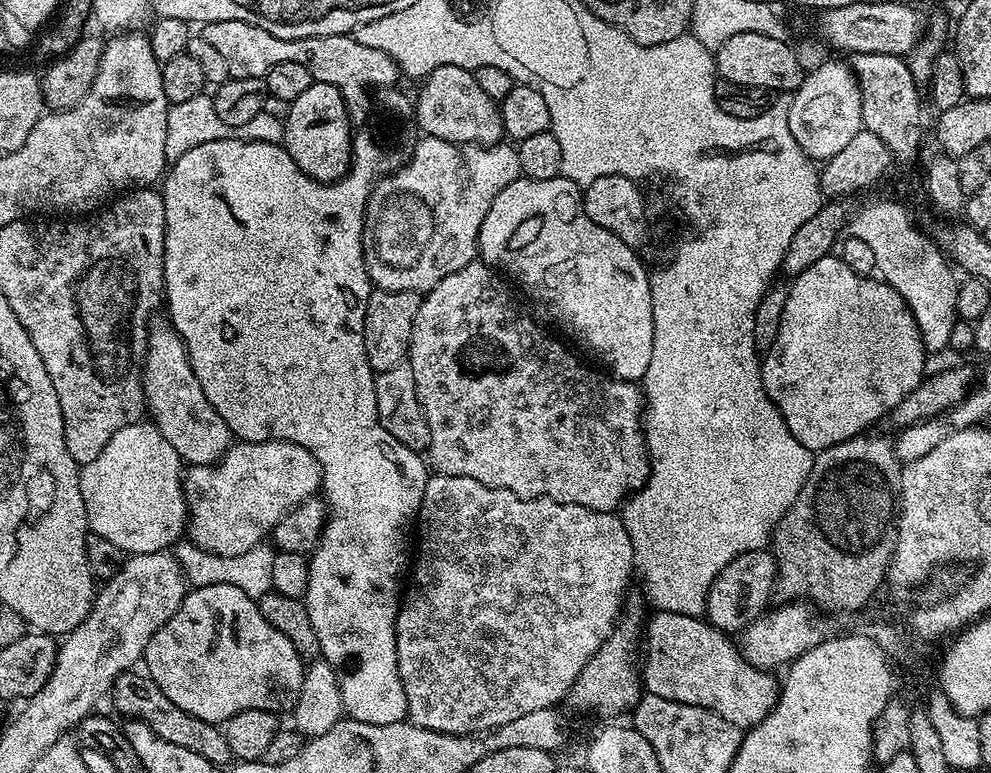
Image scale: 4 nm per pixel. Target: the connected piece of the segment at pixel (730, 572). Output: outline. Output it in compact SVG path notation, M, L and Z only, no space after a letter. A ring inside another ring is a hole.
M759 548L749 552L740 552L714 578L708 591L706 619L709 624L722 632L743 633L748 625L764 615L769 607L768 599L773 599L775 587L776 560L772 557L771 551Z

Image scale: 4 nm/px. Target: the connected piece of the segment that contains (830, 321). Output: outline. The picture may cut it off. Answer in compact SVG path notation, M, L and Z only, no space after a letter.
M839 255L818 258L791 283L777 337L763 353L760 373L766 394L790 426L790 434L815 454L867 433L871 424L891 414L925 379L926 353L914 314L910 314L902 294L879 278L854 274Z

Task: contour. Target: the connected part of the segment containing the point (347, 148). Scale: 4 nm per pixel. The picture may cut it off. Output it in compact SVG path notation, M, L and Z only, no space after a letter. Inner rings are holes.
M313 82L310 90L294 98L290 104L290 114L284 119L282 146L294 158L298 170L323 184L341 180L353 167L352 124L348 105L342 94L334 86Z

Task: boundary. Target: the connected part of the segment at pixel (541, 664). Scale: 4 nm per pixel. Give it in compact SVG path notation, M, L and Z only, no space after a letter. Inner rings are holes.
M429 475L418 517L414 563L402 592L400 612L396 615L398 674L406 694L407 719L428 730L438 730L451 736L471 736L506 726L514 722L514 718L522 718L522 714L559 705L559 700L563 701L567 697L568 691L582 674L586 662L590 662L592 655L612 633L625 603L631 576L634 576L632 539L623 519L616 512L599 512L586 506L554 502L547 496L527 500L510 490L486 486L474 478Z

